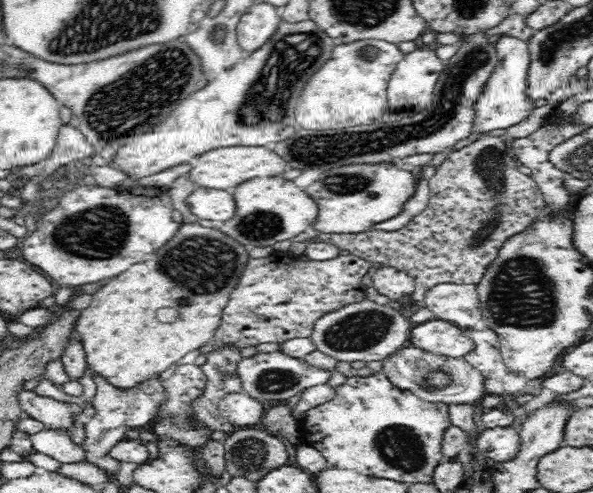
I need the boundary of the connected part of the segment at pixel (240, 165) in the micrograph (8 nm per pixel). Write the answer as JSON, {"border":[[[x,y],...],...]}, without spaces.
{"border":[[[238,145],[227,146],[209,150],[204,154],[198,155],[196,164],[188,175],[190,180],[203,188],[216,188],[217,190],[233,190],[245,180],[254,177],[281,175],[288,169],[287,162],[273,150],[264,147],[239,147]]]}

